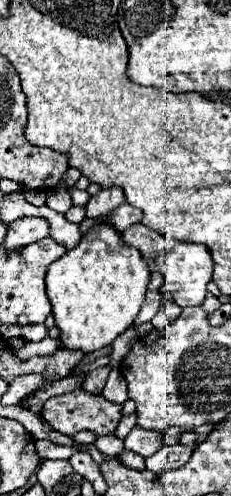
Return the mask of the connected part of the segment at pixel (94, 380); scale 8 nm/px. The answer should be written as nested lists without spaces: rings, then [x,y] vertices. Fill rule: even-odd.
[[[103,366],[103,368],[97,368],[97,370],[89,370],[85,374],[85,382],[83,382],[83,390],[91,392],[91,394],[101,394],[103,386],[105,386],[105,380],[109,376],[109,366]]]

